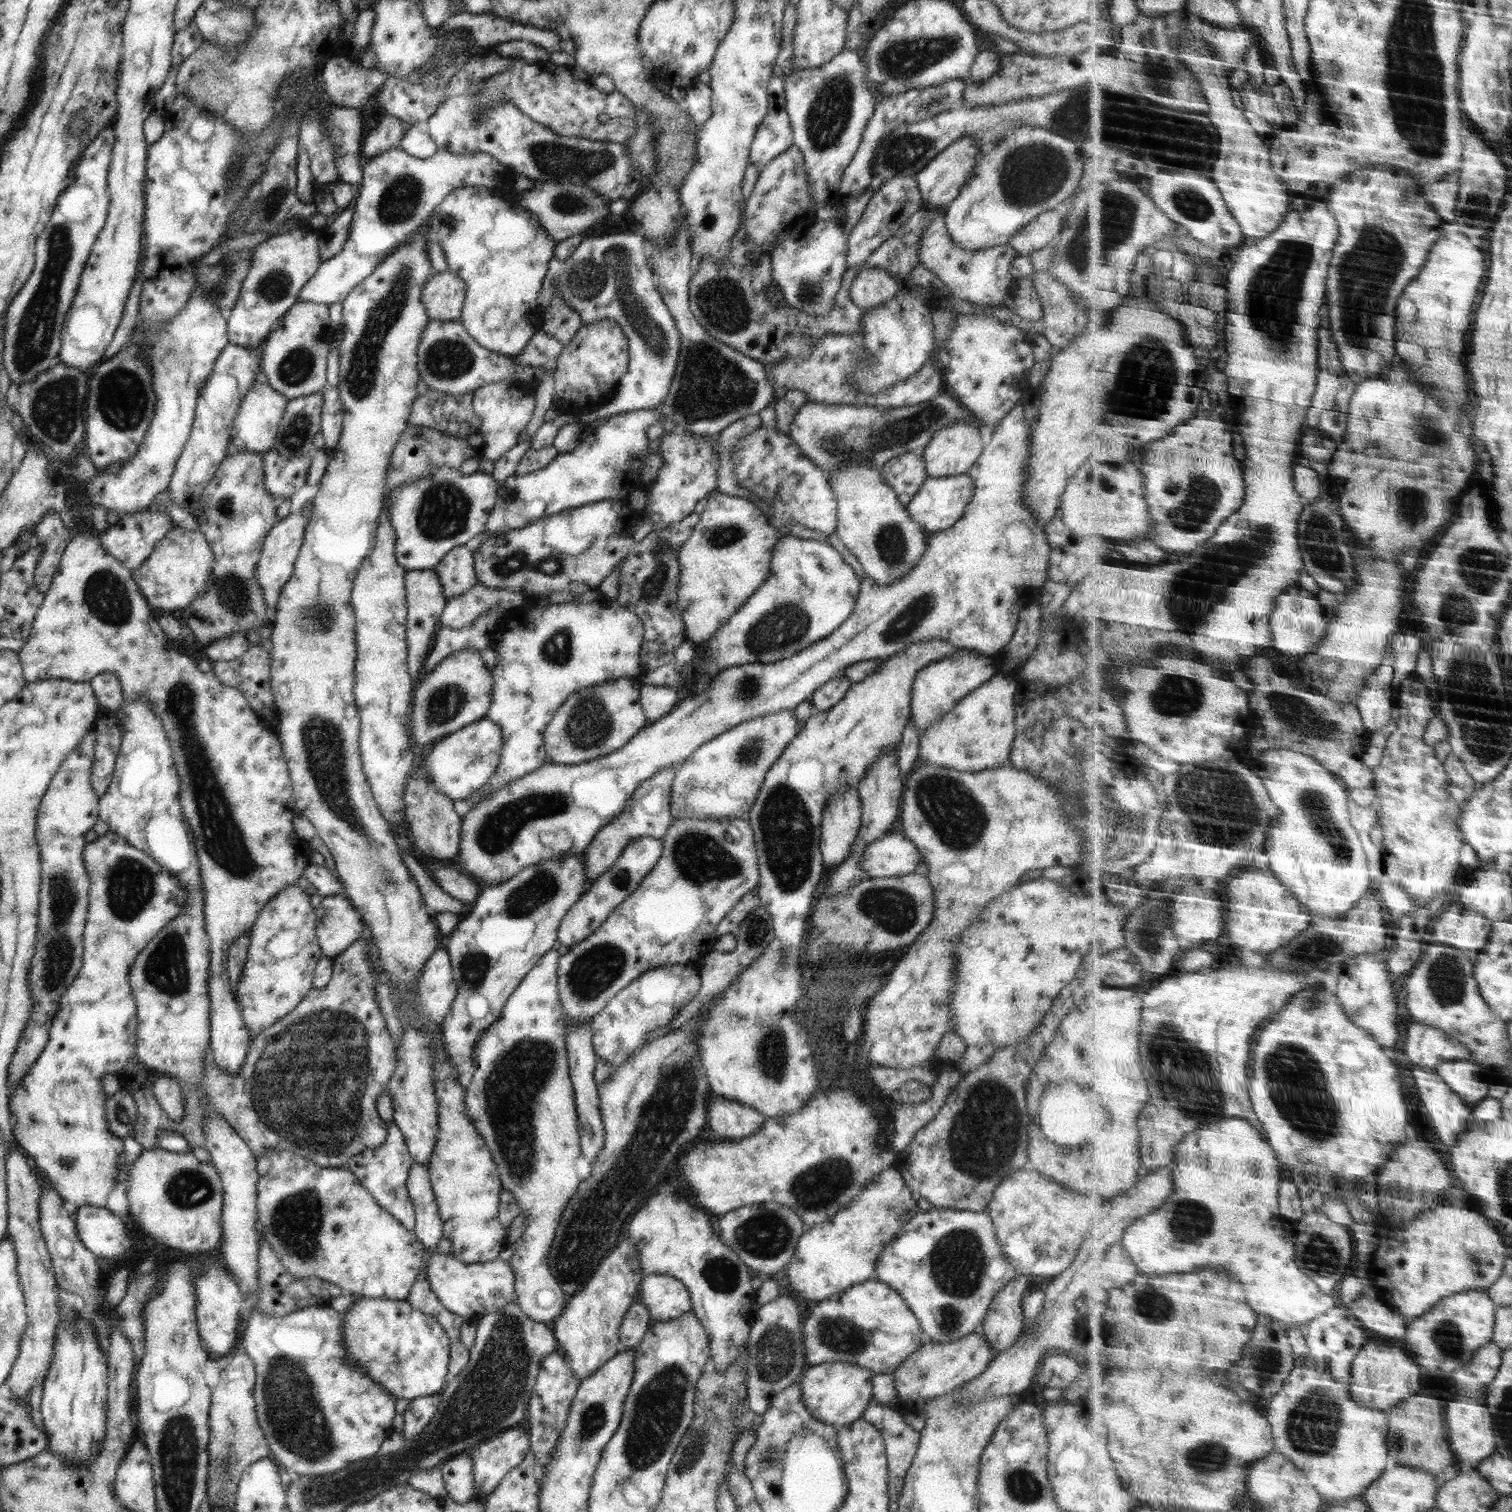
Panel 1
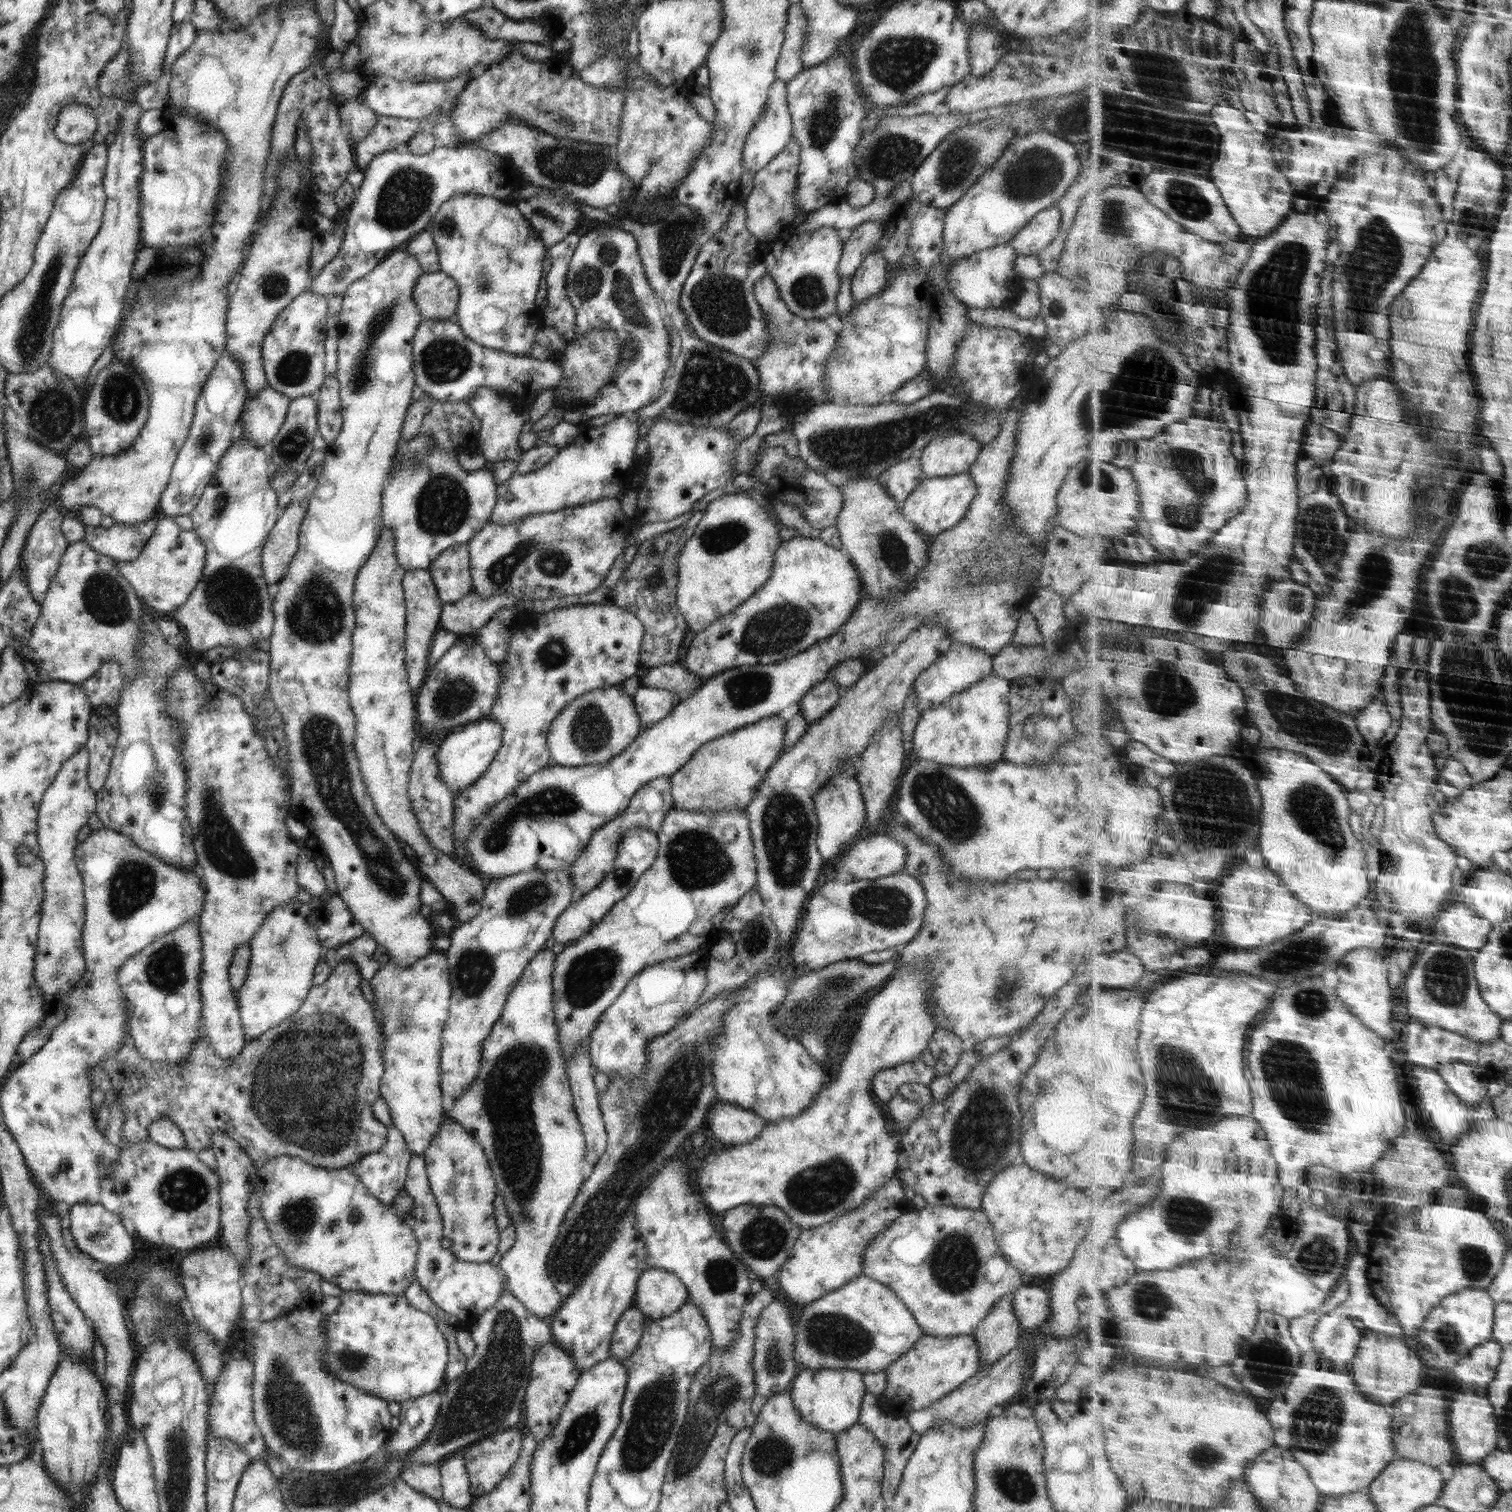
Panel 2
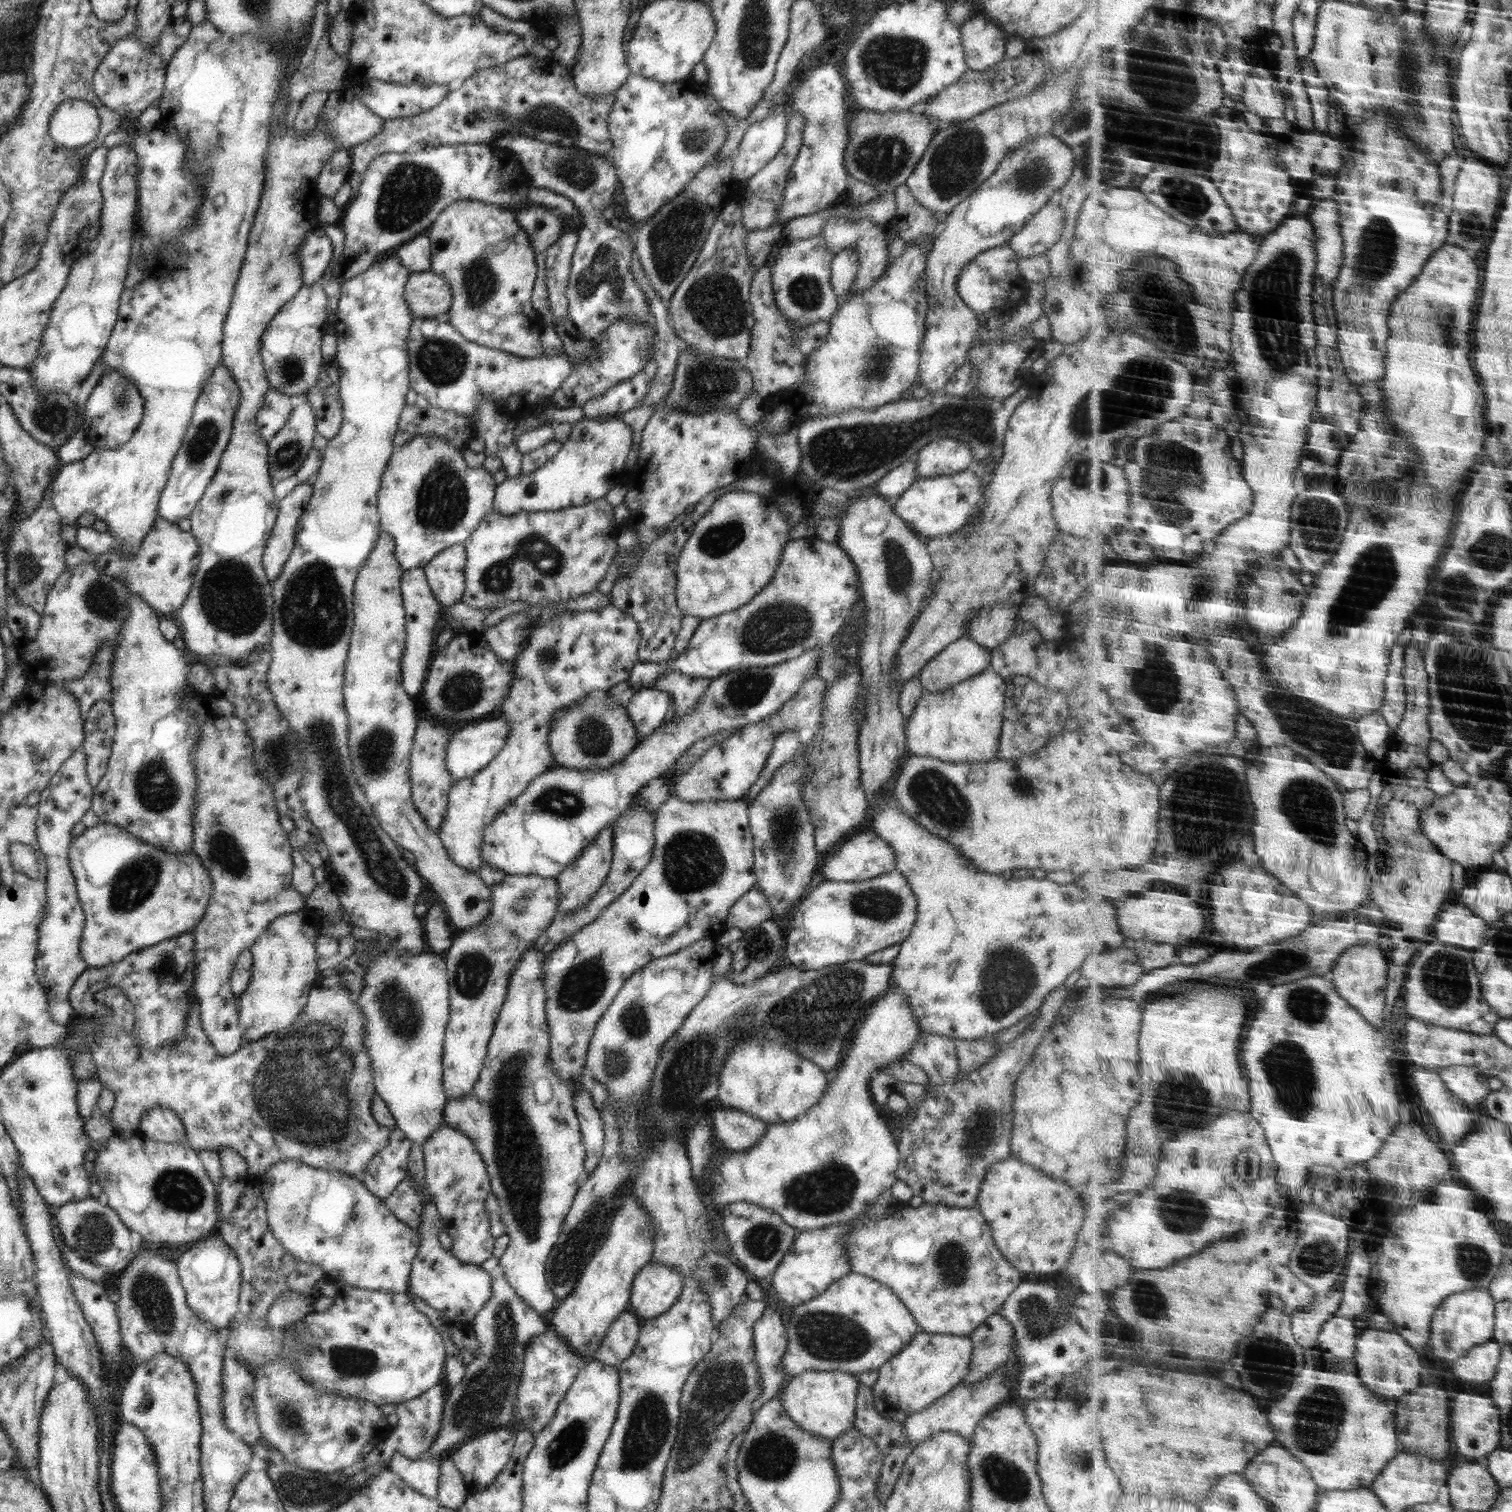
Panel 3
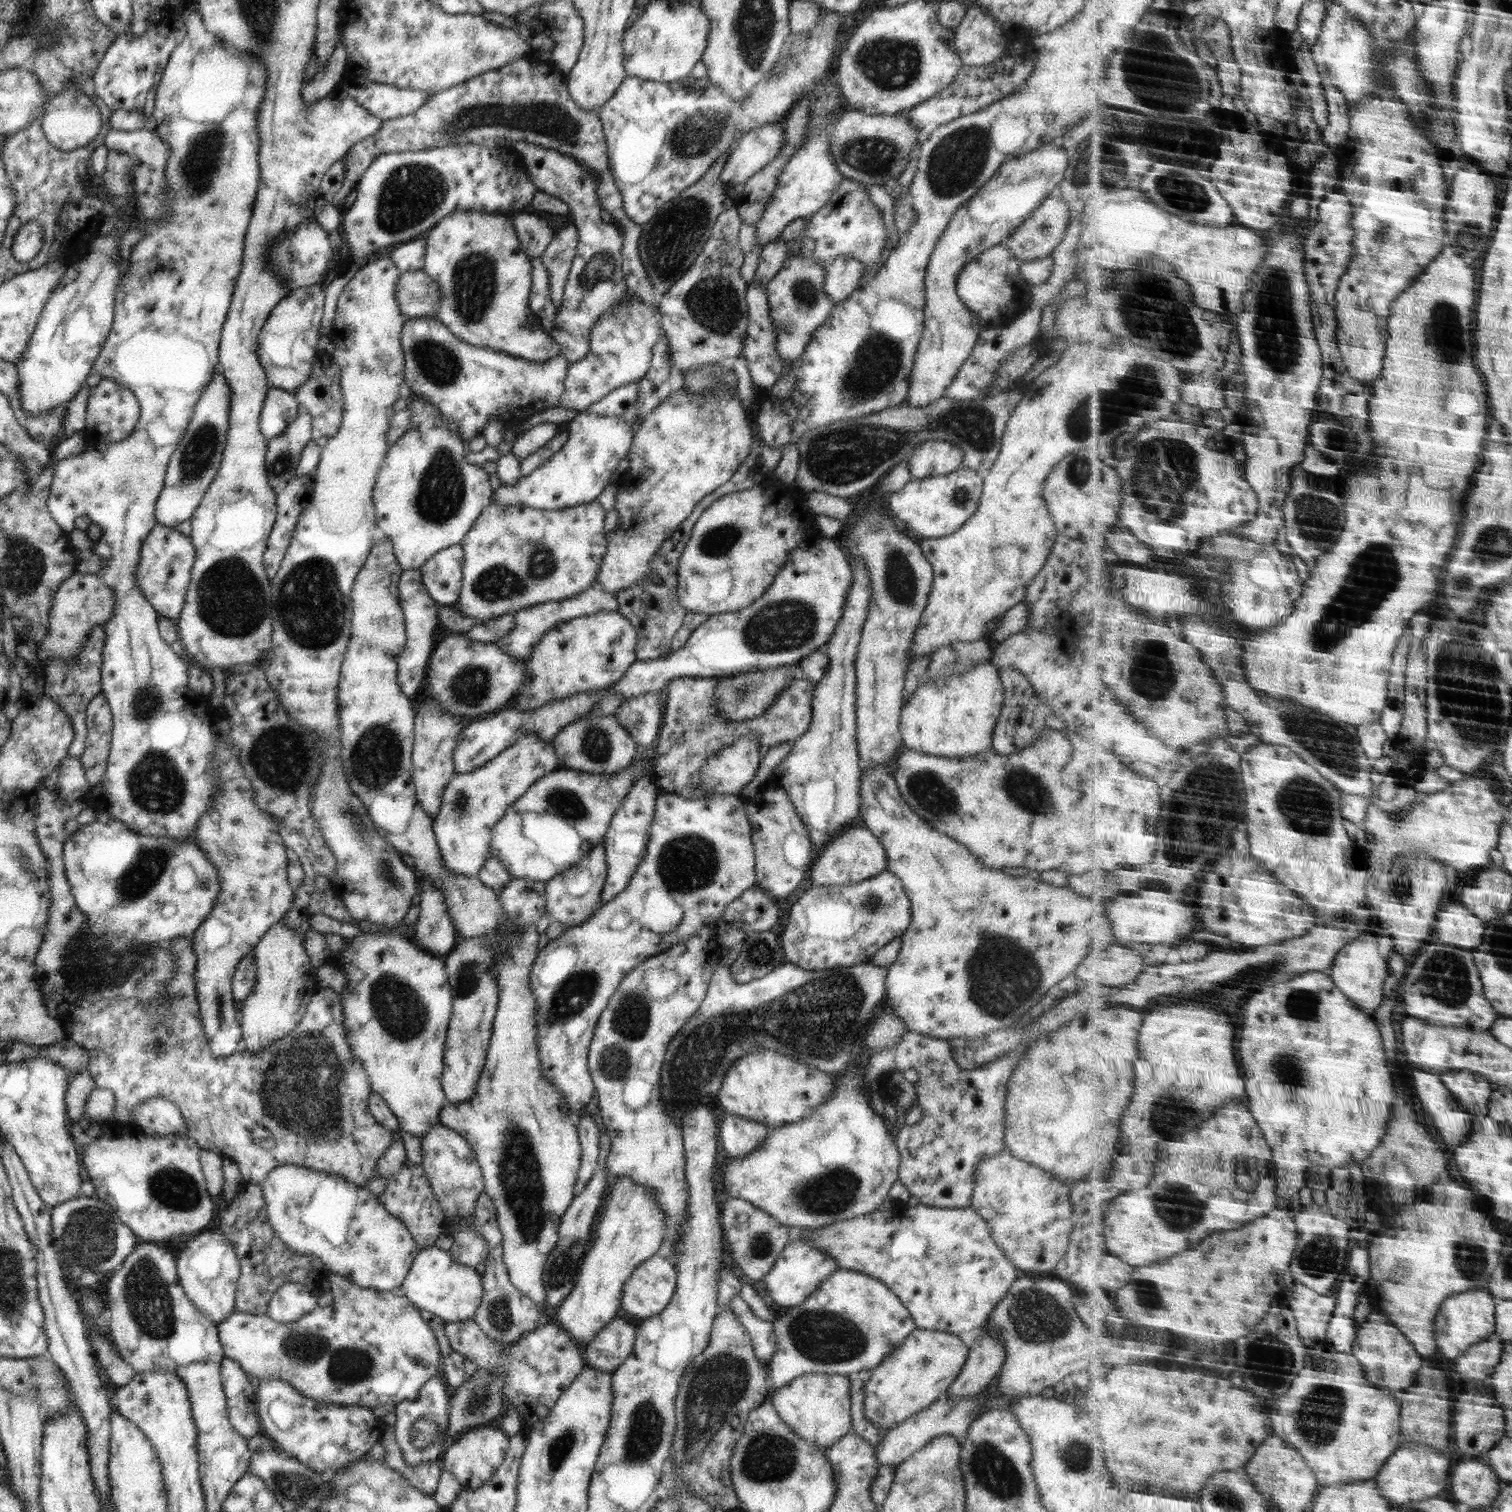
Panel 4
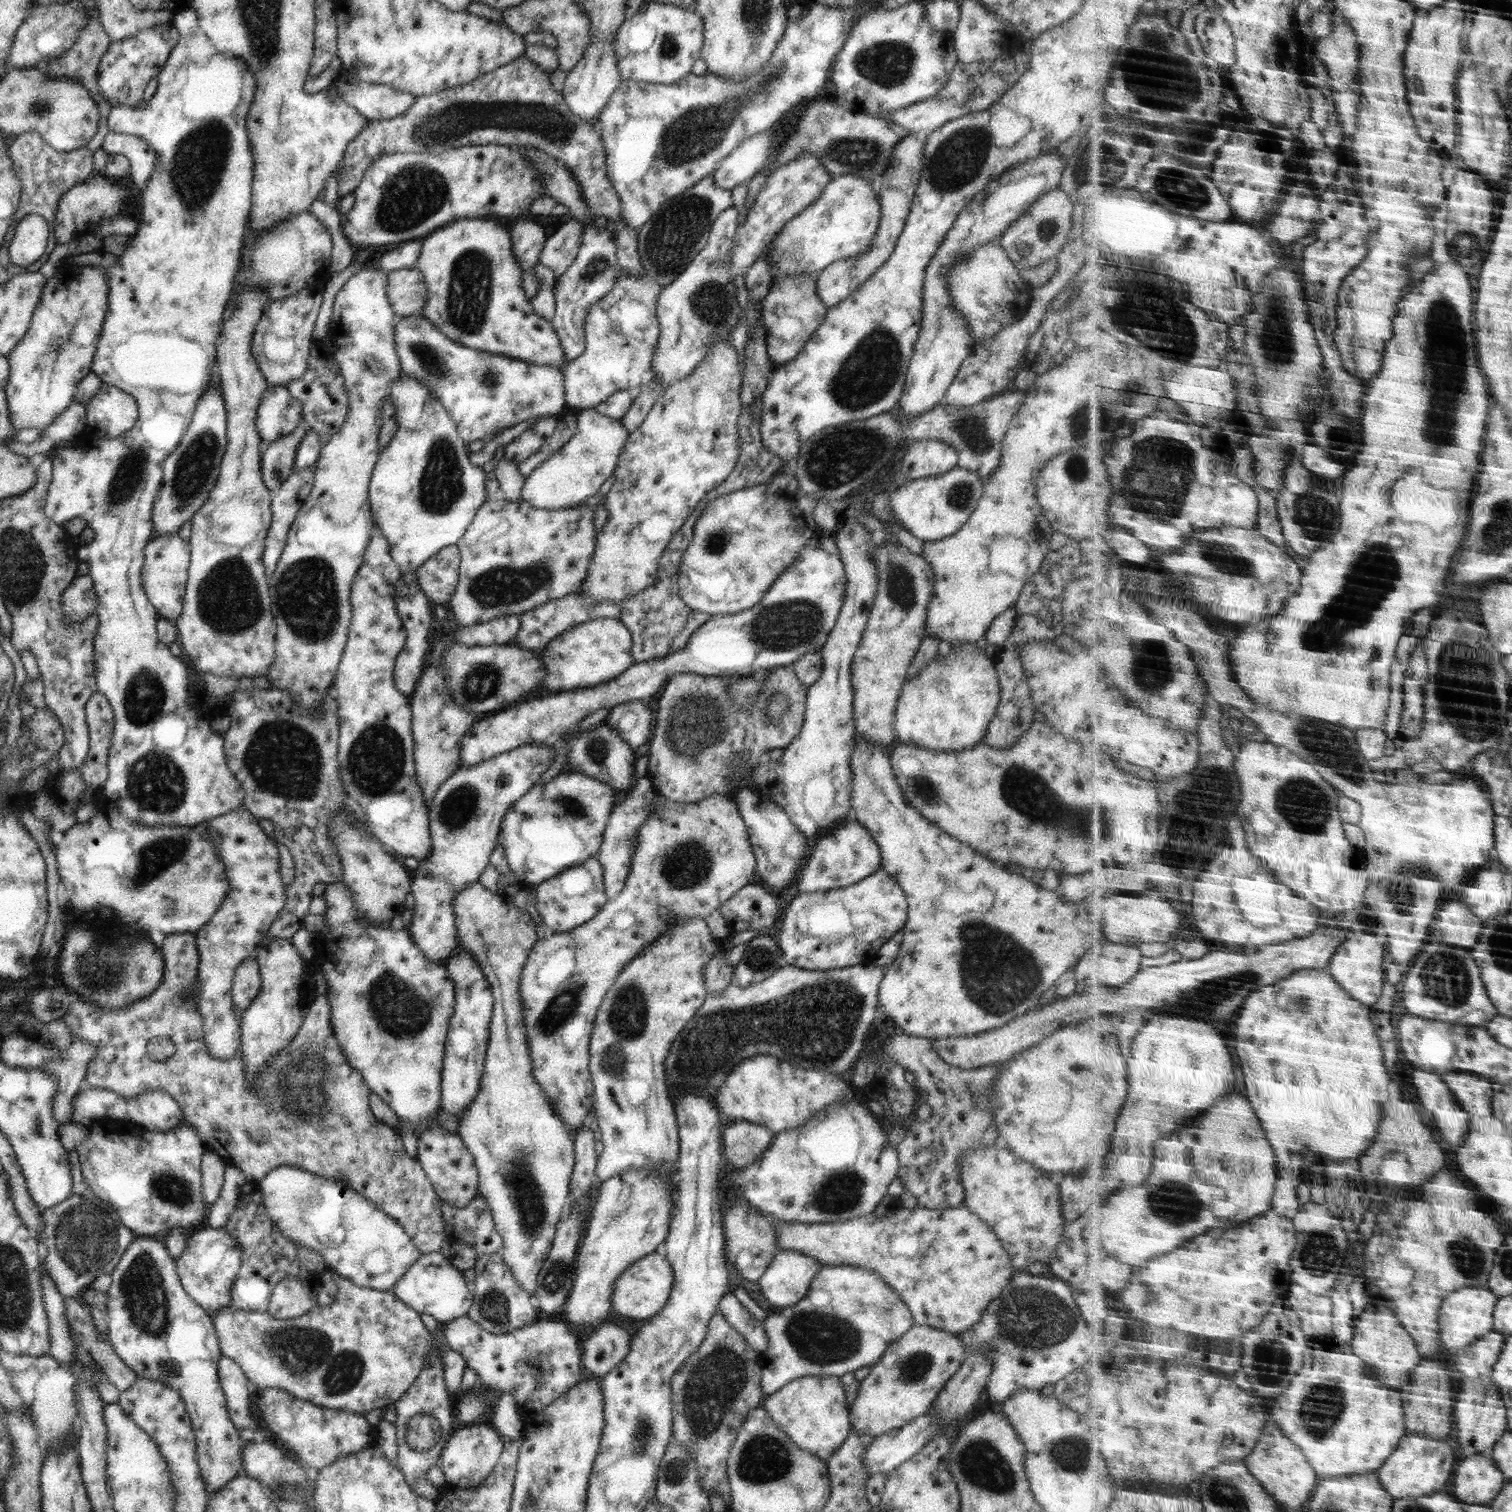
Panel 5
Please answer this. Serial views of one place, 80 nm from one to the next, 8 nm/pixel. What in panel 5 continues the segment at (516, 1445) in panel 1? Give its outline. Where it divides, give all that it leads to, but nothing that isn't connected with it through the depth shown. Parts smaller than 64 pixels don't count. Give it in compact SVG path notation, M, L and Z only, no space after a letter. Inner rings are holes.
M475 1423L455 1428L440 1454L445 1482L456 1487L474 1488L480 1486L499 1461L504 1442L506 1442L505 1437L493 1427L485 1424L477 1425Z

